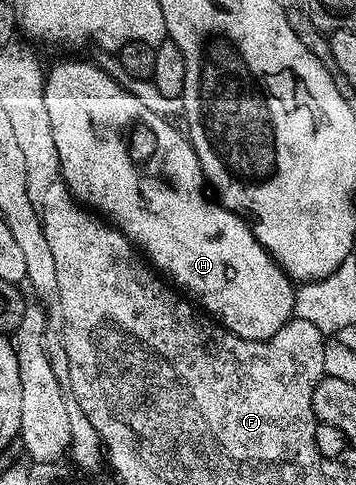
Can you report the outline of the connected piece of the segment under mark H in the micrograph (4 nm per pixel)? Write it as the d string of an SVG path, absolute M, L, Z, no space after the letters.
M59 61L52 69L48 68L46 70L45 76L44 101L46 110L49 111L53 142L56 143L57 155L60 159L61 180L67 186L68 191L75 196L76 201L106 219L116 229L120 229L131 240L132 245L143 254L144 258L160 274L166 275L180 290L190 294L214 320L218 321L224 329L228 329L233 335L237 335L241 339L268 341L285 322L291 320L294 314L296 286L291 278L287 276L287 272L271 258L270 253L267 253L265 247L255 238L250 225L233 211L229 211L219 204L218 200L209 196L208 190L205 188L201 163L197 159L194 147L191 146L190 140L180 130L179 134L170 125L172 122L166 116L156 113L154 108L150 104L146 105L137 94L122 89L101 66L90 65L87 61Z

